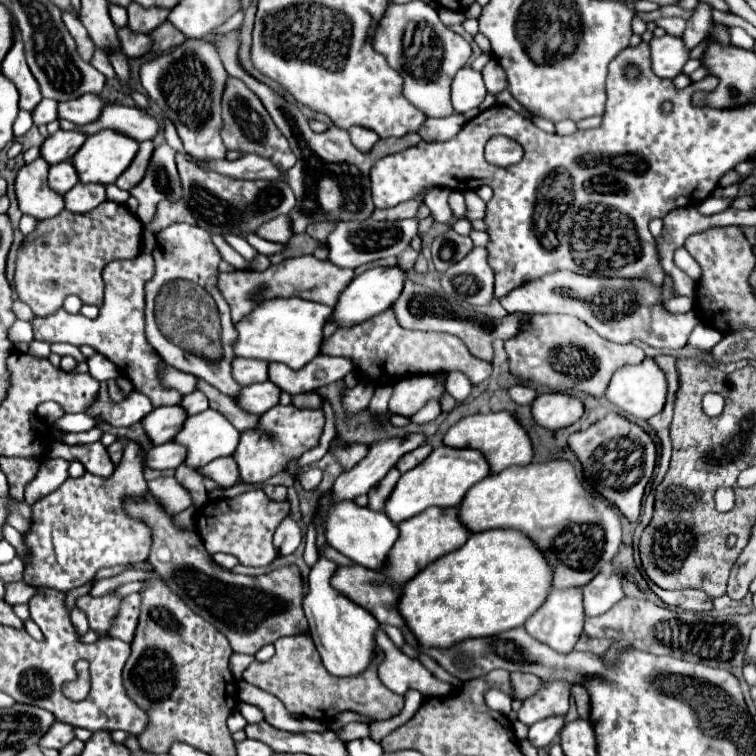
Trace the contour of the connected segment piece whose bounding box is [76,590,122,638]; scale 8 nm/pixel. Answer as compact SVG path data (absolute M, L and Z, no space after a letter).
M114 590L106 592L100 598L92 598L86 594L76 600L76 606L82 612L86 612L90 630L94 630L98 634L98 638L110 636L110 626L120 610L120 604L122 604L122 596L118 596Z

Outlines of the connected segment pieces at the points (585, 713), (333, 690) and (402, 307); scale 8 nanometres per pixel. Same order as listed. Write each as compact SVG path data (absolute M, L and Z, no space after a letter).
M574 684L574 686L572 686L572 696L574 696L576 702L578 702L578 714L580 714L580 718L582 718L582 720L588 720L588 716L590 716L590 696L588 696L586 688Z
M310 634L280 638L274 642L274 648L276 654L270 660L266 662L254 660L246 668L242 678L248 684L274 694L292 714L302 714L306 718L314 718L328 724L334 720L338 712L350 710L366 716L370 722L380 722L400 714L404 706L404 696L390 692L378 678L378 666L384 662L382 650L376 650L372 664L362 674L350 678L336 678L322 666L322 660Z
M406 280L404 284L404 290L402 290L402 296L394 302L394 312L398 316L398 322L404 326L404 328L412 328L412 330L434 330L434 332L450 332L454 336L458 336L468 348L470 352L474 352L476 358L480 360L486 360L486 362L492 362L494 358L494 350L492 350L492 342L496 338L500 340L508 340L510 336L516 336L518 328L520 328L520 322L526 318L524 314L508 314L504 318L488 318L482 316L482 314L476 314L460 304L452 304L450 300L442 298L438 292L434 292L432 288L424 286L424 284L418 284L418 282L412 282L412 280Z

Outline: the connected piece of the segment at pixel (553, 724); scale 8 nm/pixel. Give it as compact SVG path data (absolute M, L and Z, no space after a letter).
M550 716L546 720L540 720L540 722L536 722L536 724L530 726L528 740L536 748L548 746L554 740L554 736L562 730L562 726L564 726L564 716Z

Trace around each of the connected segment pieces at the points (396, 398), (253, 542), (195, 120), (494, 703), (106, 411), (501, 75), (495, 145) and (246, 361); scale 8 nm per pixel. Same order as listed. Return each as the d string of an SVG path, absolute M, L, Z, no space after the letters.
M422 376L416 380L406 378L394 386L390 398L390 412L412 418L426 402L440 400L442 394L444 394L444 384L434 376Z
M252 488L236 498L224 498L216 502L208 502L206 508L198 512L198 534L210 554L224 552L232 554L244 566L268 566L278 554L272 546L272 534L276 526L288 516L290 504L288 502L274 502L270 500L262 488Z
M186 40L182 46L164 52L142 64L142 86L166 118L176 126L176 132L184 144L184 152L194 160L222 160L226 158L226 146L220 138L222 128L222 90L226 84L226 70L212 44L204 40Z
M490 688L490 690L486 690L484 692L484 700L486 700L486 704L492 708L492 710L498 710L498 712L502 712L502 714L510 714L510 704L512 704L512 698L506 694L506 692L502 692L502 690L498 690L498 688Z
M132 392L122 402L110 404L110 400L100 400L94 416L102 418L110 426L132 426L132 424L140 422L152 410L154 410L154 406L144 394Z
M492 58L486 68L482 70L482 76L486 80L486 88L492 96L498 96L502 90L508 88L508 80L506 80L506 72L502 70L502 66Z
M494 136L486 144L486 160L494 166L512 166L522 160L522 148L514 144L514 140L506 140L506 136Z
M236 358L232 364L232 372L234 372L234 378L242 386L266 382L268 380L268 362L256 360L256 358Z

